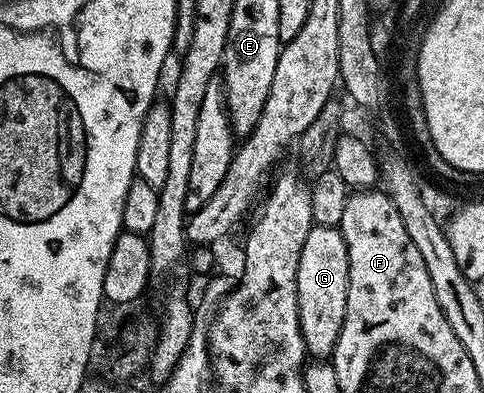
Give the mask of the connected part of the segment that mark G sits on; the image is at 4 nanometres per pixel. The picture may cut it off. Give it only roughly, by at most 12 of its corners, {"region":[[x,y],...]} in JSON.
{"region":[[340,228],[307,231],[297,272],[310,358],[332,358],[347,311]]}

